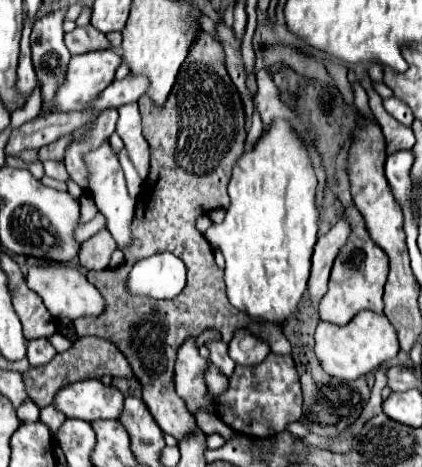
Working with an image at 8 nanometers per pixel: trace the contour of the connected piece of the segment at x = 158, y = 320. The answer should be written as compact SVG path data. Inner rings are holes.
M199 30L195 42L191 44L187 62L183 62L179 76L175 80L175 86L165 102L163 108L151 106L147 98L139 98L139 110L143 116L143 136L151 146L151 172L147 182L143 182L143 190L137 200L135 210L135 222L133 222L133 246L131 250L125 250L125 266L115 270L99 270L99 272L87 272L87 278L93 286L99 288L105 300L105 310L97 318L85 316L77 318L75 330L77 336L99 336L111 340L129 360L135 378L143 386L143 402L147 404L149 412L153 414L155 422L165 434L171 434L177 442L187 438L187 434L193 434L197 430L195 418L187 410L185 402L175 394L173 388L173 364L179 346L187 338L199 338L203 330L207 328L219 328L223 334L223 340L229 342L233 332L237 328L243 328L245 322L251 322L251 318L235 306L229 304L225 294L225 282L223 282L223 270L217 268L217 286L215 286L215 260L213 250L205 236L195 228L195 218L201 214L207 214L215 208L227 208L229 206L229 194L227 184L231 178L231 170L237 162L237 158L245 152L245 114L239 100L239 94L235 86L231 84L231 78L225 70L223 60L223 48L221 44L205 30ZM157 252L173 252L177 258L181 258L187 266L187 286L181 294L177 294L171 302L167 300L149 300L149 298L133 298L125 290L125 278L129 272L129 264L143 256L151 256Z

